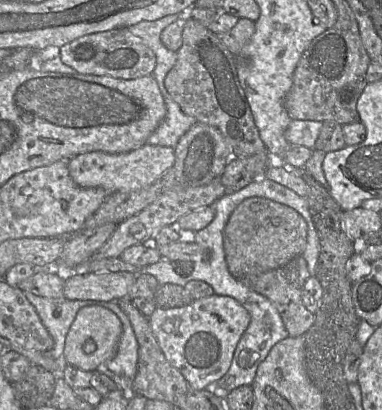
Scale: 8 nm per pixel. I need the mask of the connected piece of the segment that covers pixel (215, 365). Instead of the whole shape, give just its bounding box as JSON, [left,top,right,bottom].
[148,294,251,390]

